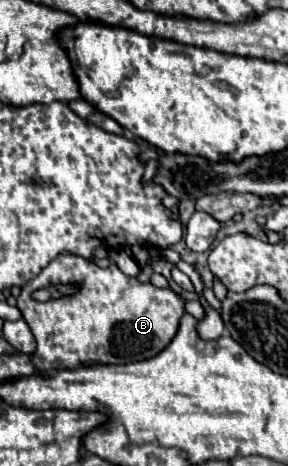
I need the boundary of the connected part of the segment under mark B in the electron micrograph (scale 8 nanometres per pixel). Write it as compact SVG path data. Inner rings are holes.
M61 253L35 279L23 285L21 295L17 297L17 307L35 335L37 349L33 355L33 365L41 373L51 373L57 369L73 369L79 363L107 365L107 363L131 363L135 359L137 361L149 359L169 345L169 341L175 337L179 329L179 319L185 313L183 299L171 289L157 289L151 283L139 283L137 277L121 273L115 263L111 263L107 269L101 269L93 261L87 261L73 253ZM63 279L75 279L79 289L73 295L63 295L43 303L31 297L31 291L43 289L51 283L63 283Z

